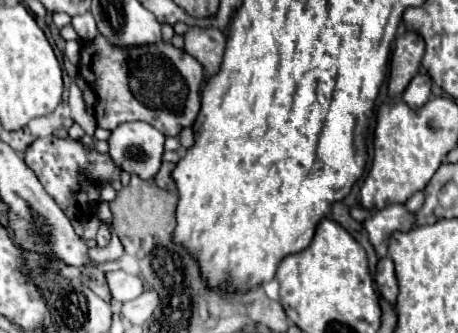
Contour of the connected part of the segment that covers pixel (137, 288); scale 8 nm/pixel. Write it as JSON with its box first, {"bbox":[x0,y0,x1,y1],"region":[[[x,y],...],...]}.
{"bbox":[106,269,144,303],"region":[[[122,269],[110,271],[110,273],[106,273],[106,277],[108,277],[108,285],[110,285],[110,291],[112,291],[112,297],[116,303],[132,301],[144,291],[142,279],[136,275],[130,275]]]}

